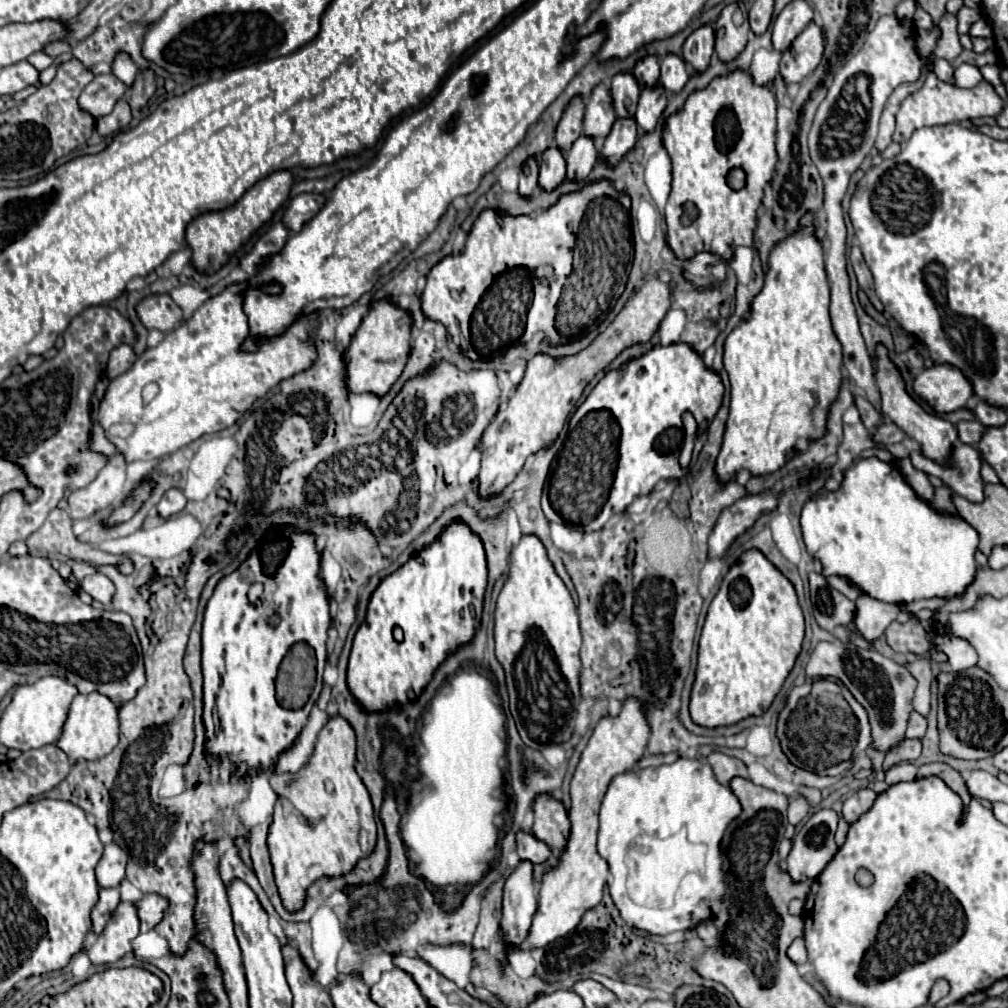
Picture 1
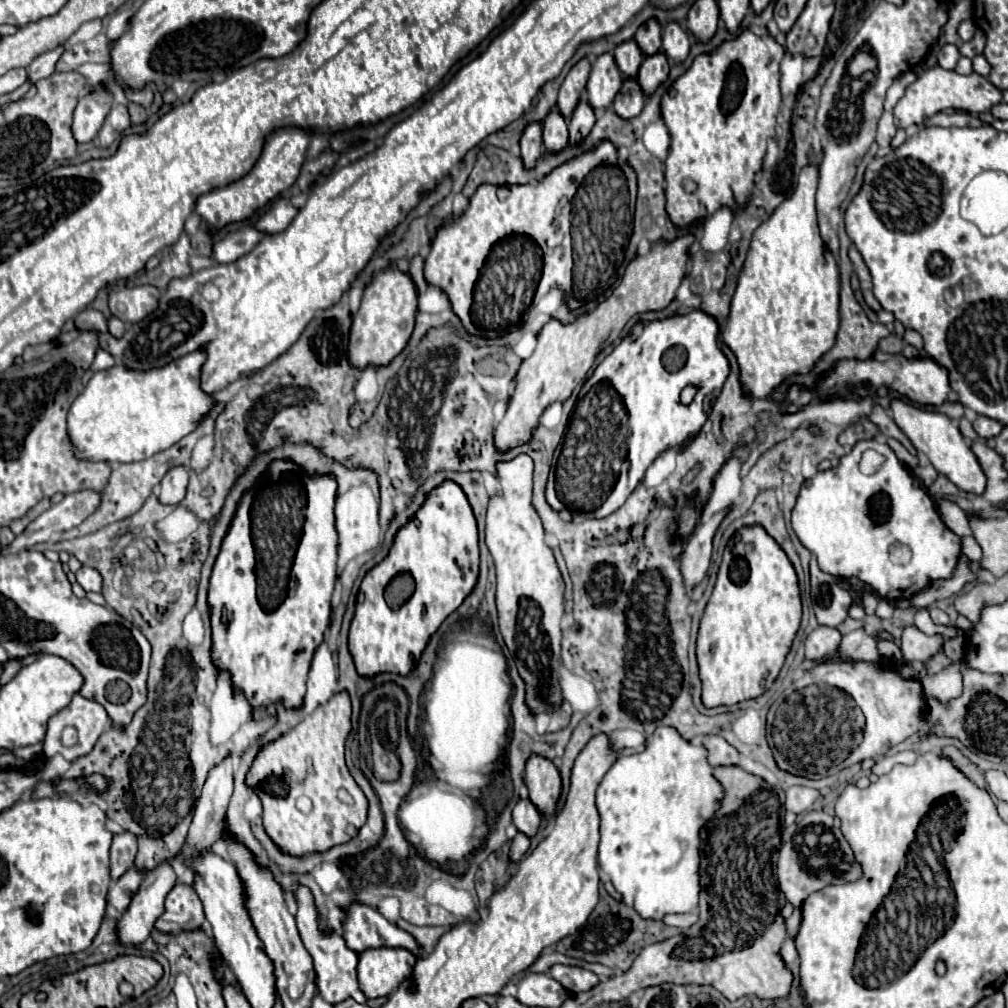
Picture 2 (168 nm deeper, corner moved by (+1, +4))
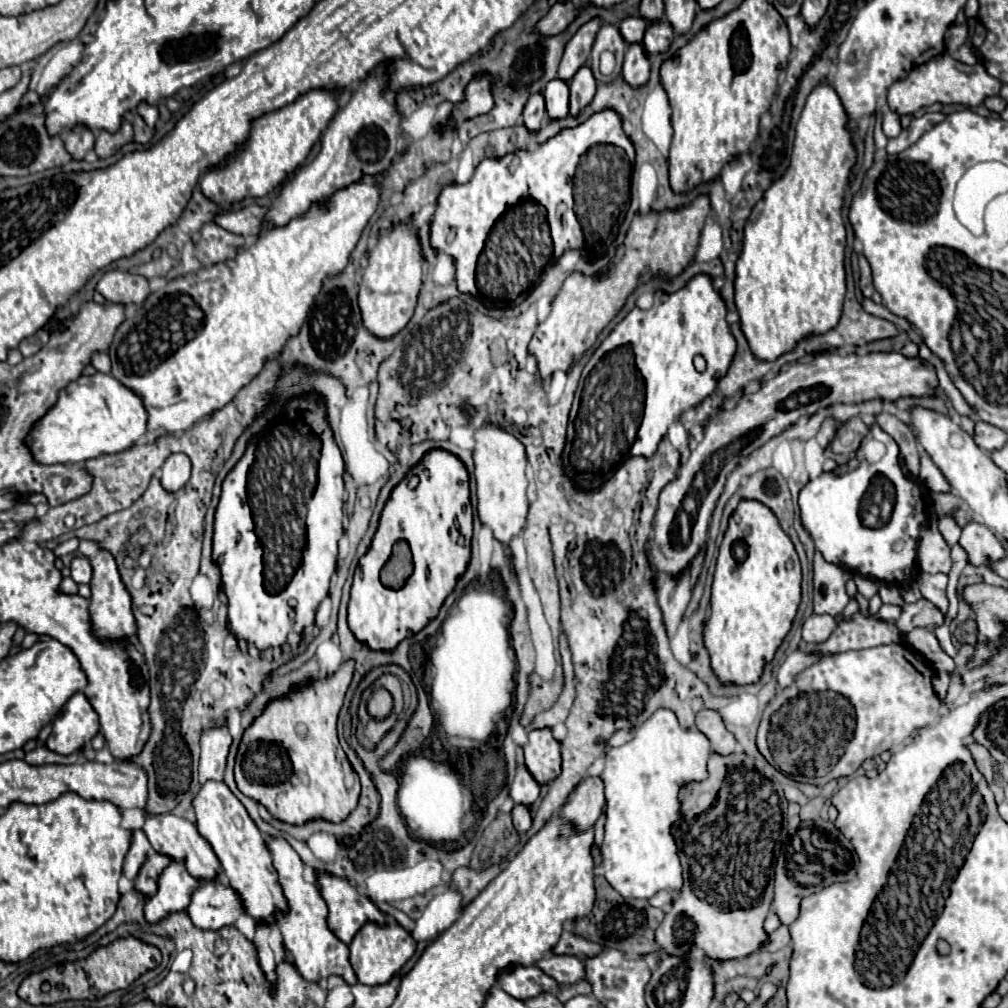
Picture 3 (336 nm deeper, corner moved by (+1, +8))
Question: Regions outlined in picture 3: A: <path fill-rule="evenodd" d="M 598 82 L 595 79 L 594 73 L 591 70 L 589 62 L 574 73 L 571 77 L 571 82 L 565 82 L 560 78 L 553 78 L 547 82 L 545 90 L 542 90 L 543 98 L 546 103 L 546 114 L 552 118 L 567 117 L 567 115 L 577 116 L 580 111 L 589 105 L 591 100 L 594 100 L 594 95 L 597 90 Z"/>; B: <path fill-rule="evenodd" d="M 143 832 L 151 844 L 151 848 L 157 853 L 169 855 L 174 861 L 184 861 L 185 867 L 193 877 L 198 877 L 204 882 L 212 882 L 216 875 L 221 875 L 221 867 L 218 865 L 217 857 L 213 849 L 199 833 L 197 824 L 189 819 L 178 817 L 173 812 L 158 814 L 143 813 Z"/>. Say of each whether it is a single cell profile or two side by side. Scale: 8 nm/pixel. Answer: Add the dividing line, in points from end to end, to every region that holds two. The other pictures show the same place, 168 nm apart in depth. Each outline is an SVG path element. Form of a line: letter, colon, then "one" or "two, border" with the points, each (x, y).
A: two, border (568, 82), (569, 98), (570, 113)
B: one

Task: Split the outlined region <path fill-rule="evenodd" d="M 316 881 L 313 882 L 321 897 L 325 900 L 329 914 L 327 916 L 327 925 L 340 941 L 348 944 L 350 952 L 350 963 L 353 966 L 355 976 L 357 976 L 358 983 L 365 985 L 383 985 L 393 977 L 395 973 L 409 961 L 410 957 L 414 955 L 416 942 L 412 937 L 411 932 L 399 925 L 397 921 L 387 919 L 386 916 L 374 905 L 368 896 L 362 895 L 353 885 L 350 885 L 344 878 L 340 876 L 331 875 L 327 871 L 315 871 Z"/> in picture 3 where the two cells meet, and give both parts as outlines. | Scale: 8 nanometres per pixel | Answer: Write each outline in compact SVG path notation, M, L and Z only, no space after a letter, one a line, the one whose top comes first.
M315 871L316 881L313 882L321 897L325 900L329 914L327 925L340 941L351 943L353 936L365 925L365 923L386 923L387 917L374 905L368 896L362 895L353 885L350 885L344 878L331 875L327 871Z
M387 919L386 923L365 923L348 943L350 963L353 966L358 983L365 985L383 985L409 961L414 955L416 942L411 932L397 921Z

